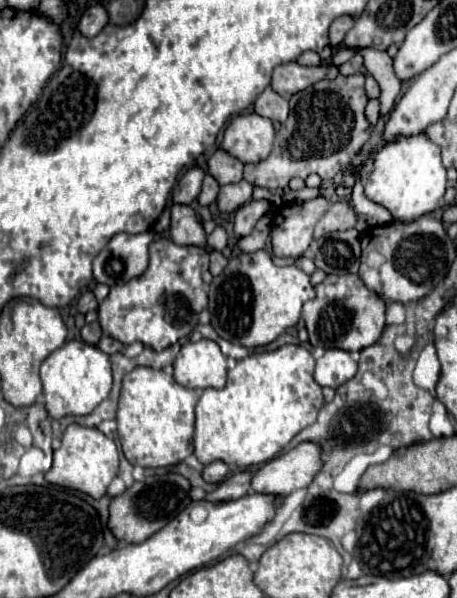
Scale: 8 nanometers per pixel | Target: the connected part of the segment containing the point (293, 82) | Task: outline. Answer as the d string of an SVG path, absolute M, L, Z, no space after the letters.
M295 61L285 63L285 65L277 65L273 69L273 79L271 79L271 87L281 95L281 97L291 97L303 89L307 89L309 85L313 85L315 81L321 81L327 77L329 65L317 65L317 67L305 67L299 65Z

